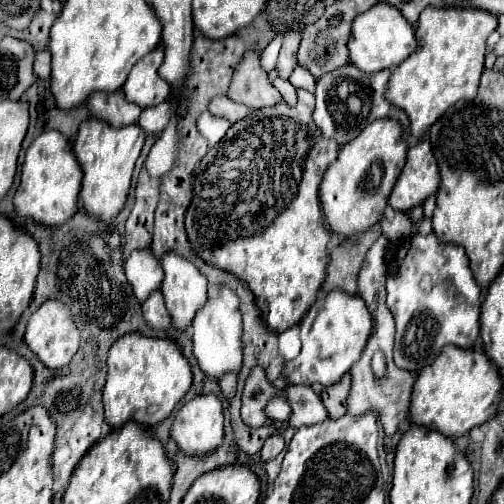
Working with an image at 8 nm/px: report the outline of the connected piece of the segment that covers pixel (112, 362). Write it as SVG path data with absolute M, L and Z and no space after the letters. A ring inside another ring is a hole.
M126 333L108 351L108 377L104 387L104 411L110 427L134 419L146 427L162 423L192 385L192 369L180 347L168 337L144 337Z

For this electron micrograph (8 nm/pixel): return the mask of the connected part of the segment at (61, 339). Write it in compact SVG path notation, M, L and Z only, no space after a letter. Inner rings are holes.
M48 299L40 305L38 311L32 313L28 325L26 325L26 335L24 341L28 343L28 347L38 355L38 359L48 367L48 369L60 369L66 367L70 363L70 359L74 357L74 353L78 351L78 343L80 343L80 331L70 315L70 309L56 299Z

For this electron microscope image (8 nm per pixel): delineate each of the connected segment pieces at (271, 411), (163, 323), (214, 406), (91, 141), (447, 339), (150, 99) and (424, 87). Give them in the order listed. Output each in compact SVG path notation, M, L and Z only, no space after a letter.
M276 399L276 401L270 401L270 405L266 407L266 413L268 413L268 417L270 417L270 419L276 419L276 421L286 421L286 419L288 419L290 409L288 409L286 401Z
M158 289L152 291L150 297L144 301L142 311L144 311L144 319L150 327L154 327L154 329L168 329L170 327L170 315L164 305L162 293Z
M212 393L188 401L174 417L172 439L184 453L212 453L224 439L224 407Z
M100 119L82 121L78 137L74 141L74 155L84 171L80 201L86 213L98 219L110 219L124 207L130 181L132 181L134 163L144 145L144 141L140 141L142 133L146 139L146 131L142 131L138 125L112 127L110 123L100 121Z
M434 233L406 239L388 263L386 291L386 305L396 321L394 361L400 369L420 371L424 365L430 365L446 345L462 349L474 345L480 333L482 289L460 245L440 245Z
M156 47L146 57L142 57L138 65L134 65L124 83L124 93L128 101L136 101L136 105L144 109L158 105L170 97L172 93L170 83L158 75L162 59L164 59L164 49Z
M428 7L420 13L416 27L418 49L400 63L388 81L388 101L410 117L414 137L420 137L456 101L472 101L484 71L486 39L496 31L496 15L482 9Z

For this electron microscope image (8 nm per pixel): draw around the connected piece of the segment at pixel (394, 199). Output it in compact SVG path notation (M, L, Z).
M420 141L418 145L408 149L408 161L390 193L388 205L394 211L406 213L416 205L422 205L432 193L438 189L438 165L432 157L432 149L428 141Z

